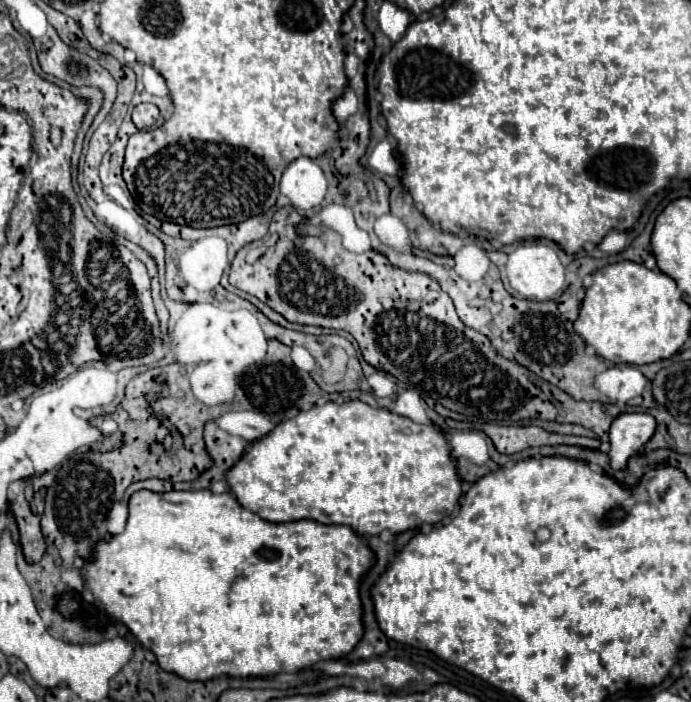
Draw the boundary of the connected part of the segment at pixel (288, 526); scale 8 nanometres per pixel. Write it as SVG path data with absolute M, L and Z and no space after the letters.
M209 489L205 491L169 491L169 493L151 493L137 491L129 499L129 519L125 533L113 535L107 543L95 547L95 563L87 563L89 575L83 577L83 583L93 595L105 603L109 615L125 623L135 639L151 649L157 655L159 665L165 671L173 671L187 681L207 681L213 677L267 677L275 673L297 673L305 667L311 667L319 661L339 659L351 653L363 637L363 605L359 599L361 577L375 565L375 553L363 543L363 539L347 525L323 525L317 521L301 519L291 523L269 523L257 513L247 511L239 505L233 493L215 495Z

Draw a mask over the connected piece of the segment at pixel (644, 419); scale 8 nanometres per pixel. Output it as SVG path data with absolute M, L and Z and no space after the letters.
M623 413L611 423L609 457L613 469L625 469L627 459L643 449L655 433L655 419L649 413Z

